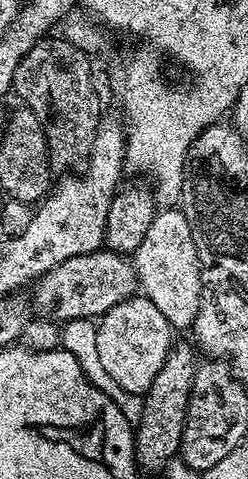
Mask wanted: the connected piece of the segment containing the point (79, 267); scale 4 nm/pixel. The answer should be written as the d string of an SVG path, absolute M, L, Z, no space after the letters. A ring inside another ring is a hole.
M102 249L55 265L32 288L31 307L42 319L68 321L91 319L108 313L115 305L134 298L138 294L137 268L126 256ZM34 290L34 291L33 291Z

